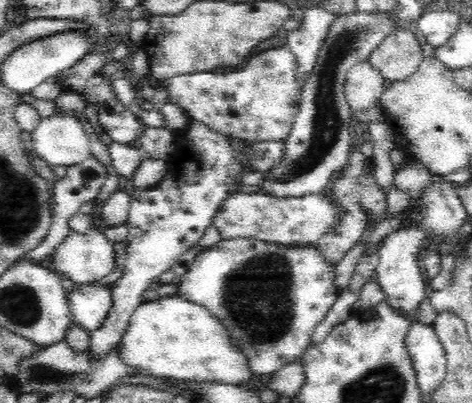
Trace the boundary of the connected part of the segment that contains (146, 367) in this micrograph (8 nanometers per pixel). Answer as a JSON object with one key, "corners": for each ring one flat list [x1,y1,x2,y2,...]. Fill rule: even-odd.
{"corners":[[165,296,139,305,118,343,118,351,127,365,153,378,238,386,253,375,246,355,235,349,229,333,225,333,225,327,213,319,205,307,190,303,181,296]]}

